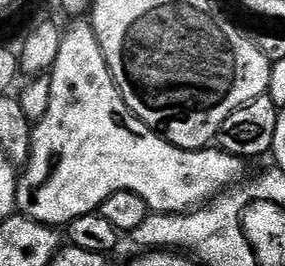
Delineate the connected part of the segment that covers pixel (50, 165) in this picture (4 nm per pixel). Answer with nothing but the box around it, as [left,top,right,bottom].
[17,20,246,228]

